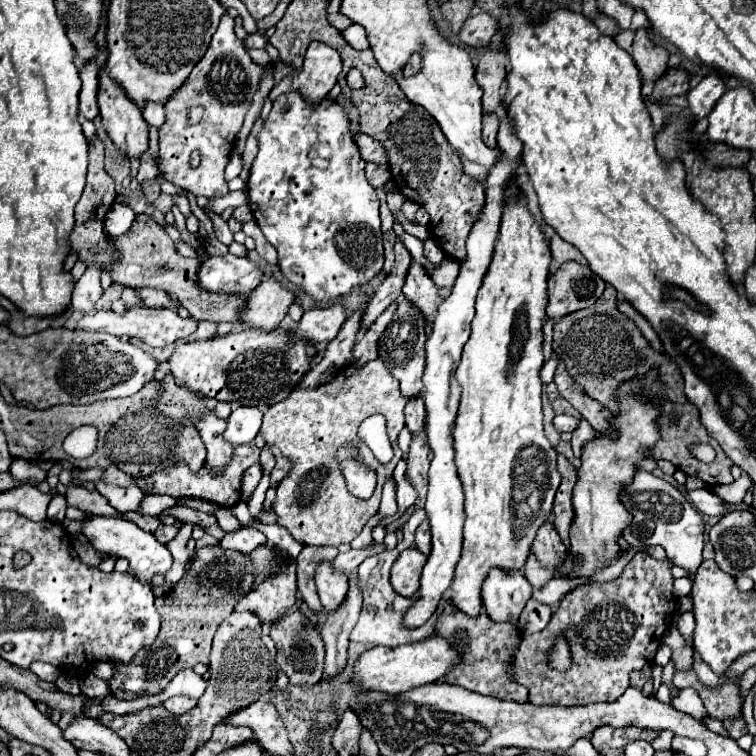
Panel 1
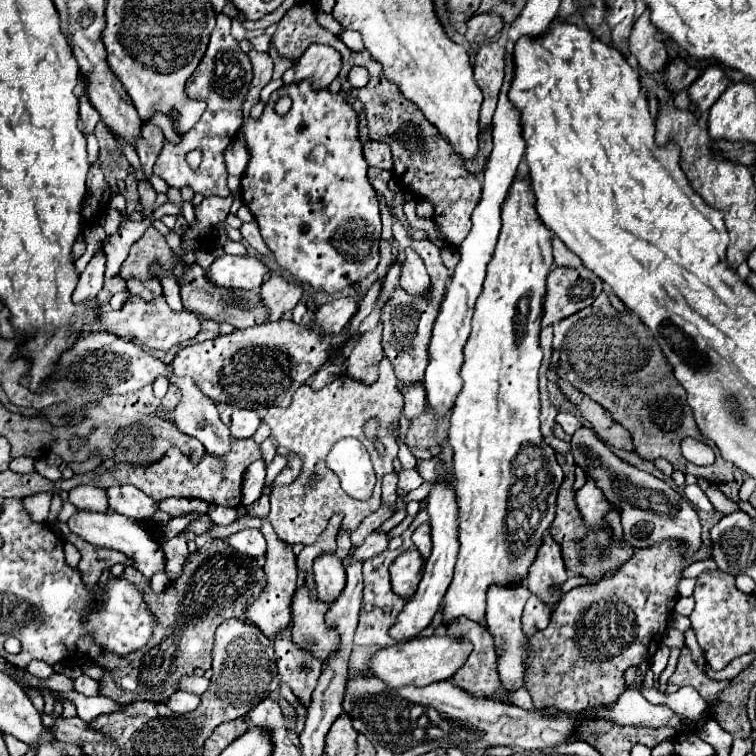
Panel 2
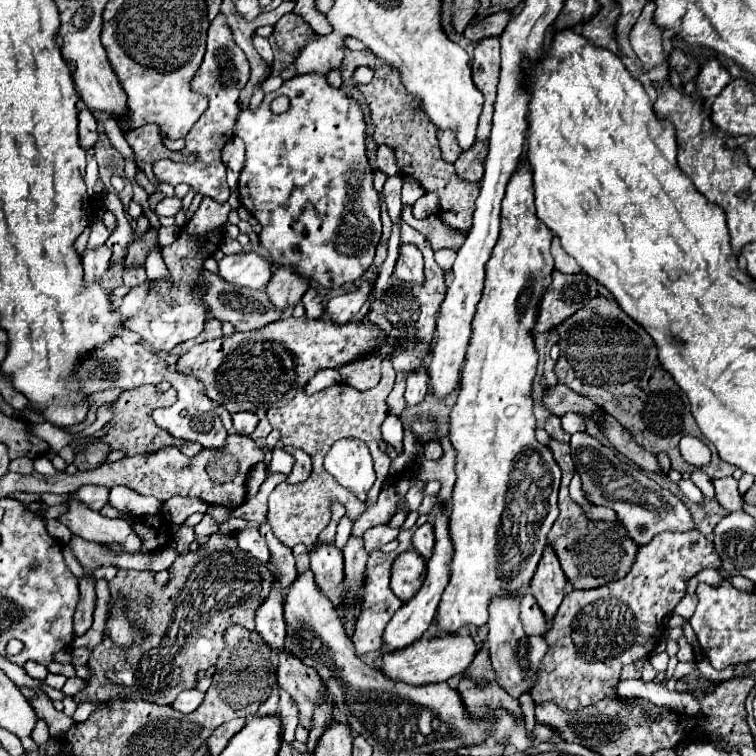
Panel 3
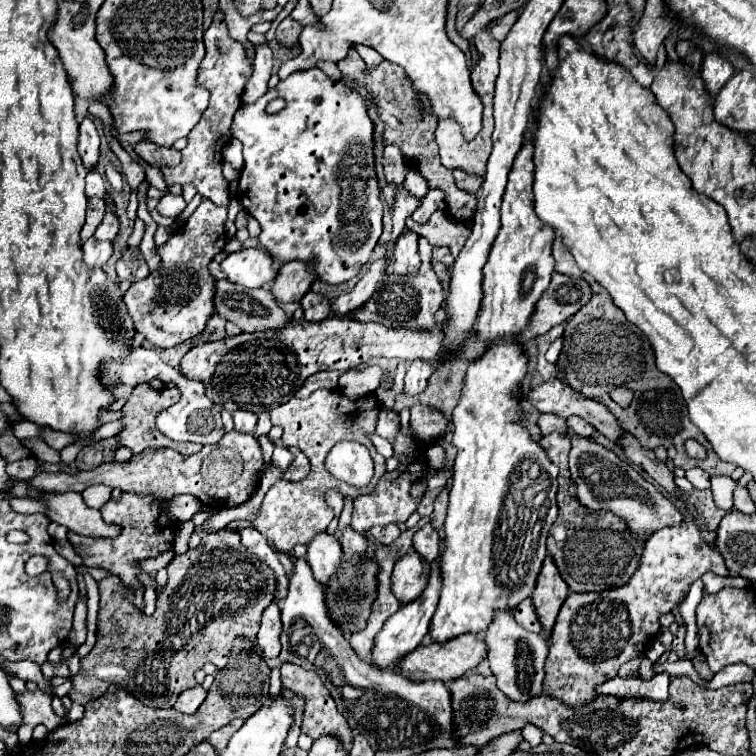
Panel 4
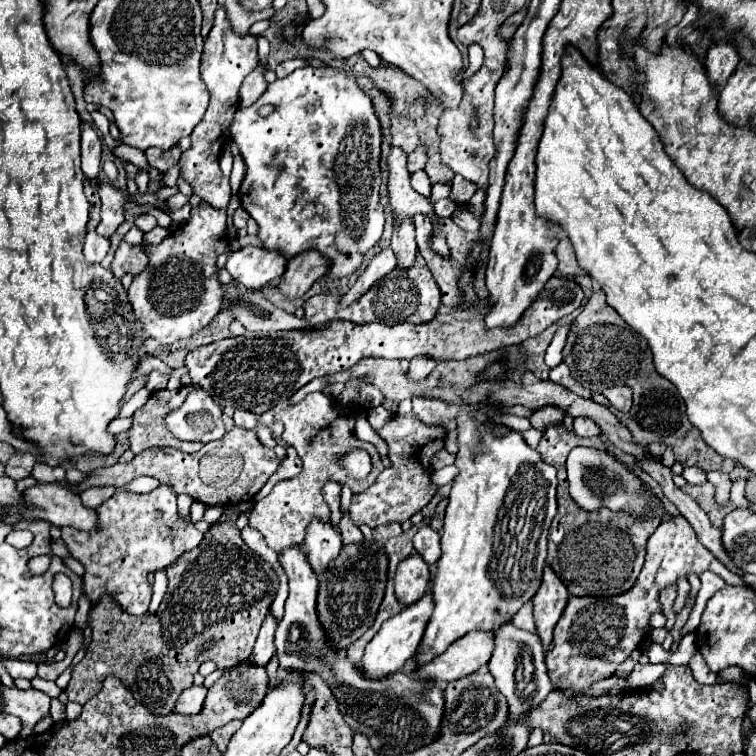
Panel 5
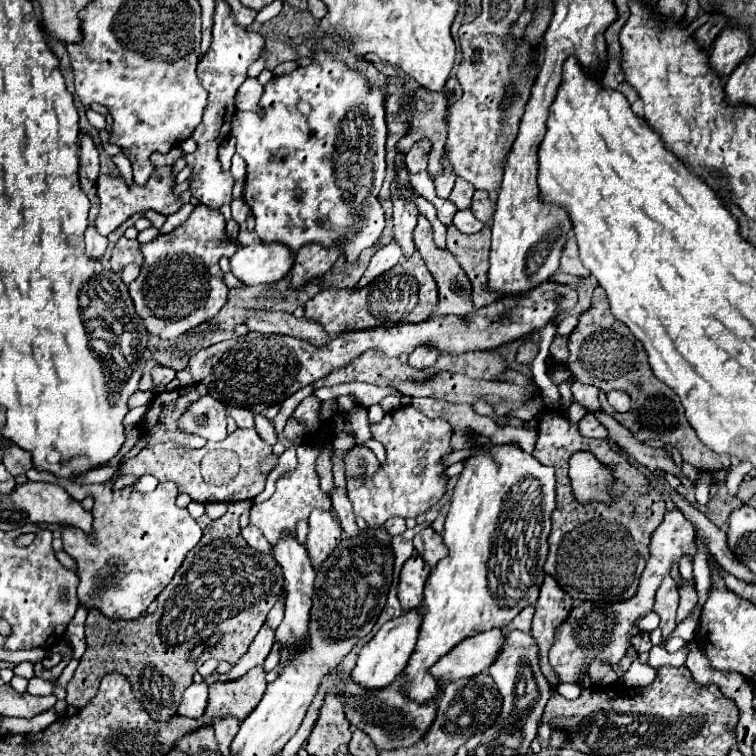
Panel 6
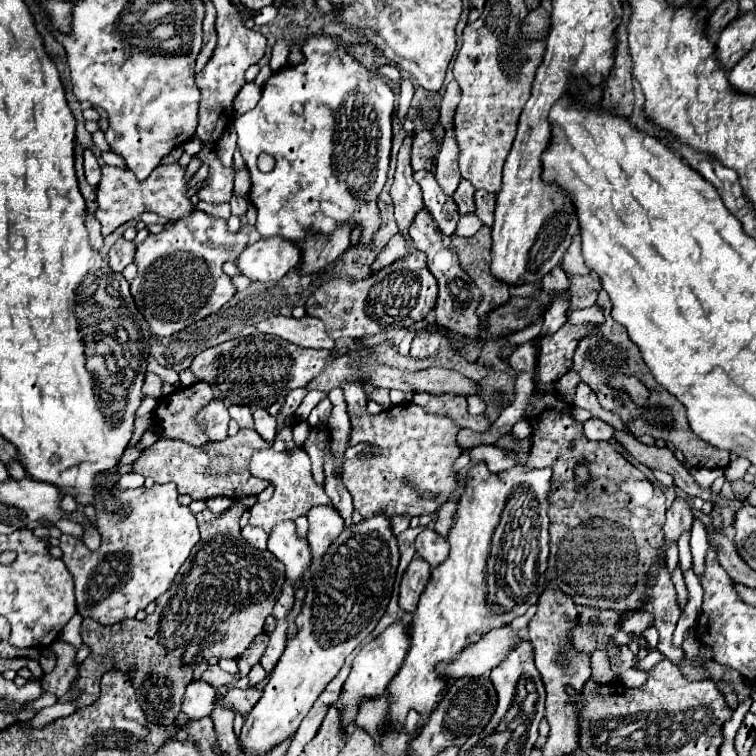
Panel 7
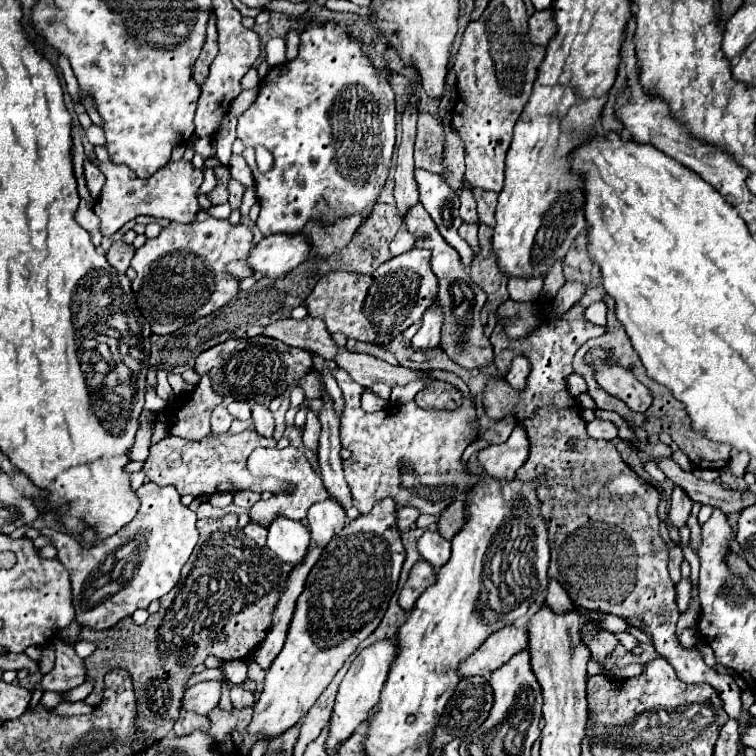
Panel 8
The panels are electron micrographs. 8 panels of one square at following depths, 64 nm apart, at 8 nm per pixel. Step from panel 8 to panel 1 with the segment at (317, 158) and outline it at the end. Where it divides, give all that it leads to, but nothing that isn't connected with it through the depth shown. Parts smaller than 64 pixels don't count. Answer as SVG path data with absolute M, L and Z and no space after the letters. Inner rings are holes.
M290 92L278 96L258 140L260 152L252 164L248 180L250 208L264 238L278 250L278 266L282 274L320 304L346 296L354 288L362 288L374 280L384 266L378 196L364 176L364 160L352 140L346 112L328 98L324 98L318 108L312 108L298 92ZM318 142L324 142L324 146L332 150L326 168L316 168L308 156L310 148Z

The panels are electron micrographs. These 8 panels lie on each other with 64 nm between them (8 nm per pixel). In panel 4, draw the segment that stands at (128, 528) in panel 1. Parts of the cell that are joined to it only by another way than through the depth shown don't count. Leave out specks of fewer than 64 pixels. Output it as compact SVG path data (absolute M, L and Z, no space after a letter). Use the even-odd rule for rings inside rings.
M62 492L62 494L44 494L48 512L46 516L66 526L70 532L76 532L86 538L116 538L122 528L118 524L108 524L102 520L100 510L92 510L84 504L78 492Z

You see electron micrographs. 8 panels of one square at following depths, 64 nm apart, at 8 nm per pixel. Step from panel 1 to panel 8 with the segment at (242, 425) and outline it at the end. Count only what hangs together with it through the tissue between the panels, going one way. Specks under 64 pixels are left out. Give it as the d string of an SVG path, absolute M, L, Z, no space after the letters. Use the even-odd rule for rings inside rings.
M248 400L246 402L232 402L228 406L228 411L238 420L248 420L251 418L251 405Z

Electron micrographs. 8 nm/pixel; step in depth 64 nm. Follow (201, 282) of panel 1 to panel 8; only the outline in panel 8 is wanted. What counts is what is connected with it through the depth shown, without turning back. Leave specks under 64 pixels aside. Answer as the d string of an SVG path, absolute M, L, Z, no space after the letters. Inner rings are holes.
M266 236L248 254L246 264L260 278L282 278L308 258L310 246L302 236Z

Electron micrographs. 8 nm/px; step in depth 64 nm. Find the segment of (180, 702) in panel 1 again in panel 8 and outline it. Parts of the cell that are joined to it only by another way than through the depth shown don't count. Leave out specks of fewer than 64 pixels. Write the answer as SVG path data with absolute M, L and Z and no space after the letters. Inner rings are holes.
M198 682L186 690L182 706L188 712L210 714L212 708L218 706L220 700L220 682Z

